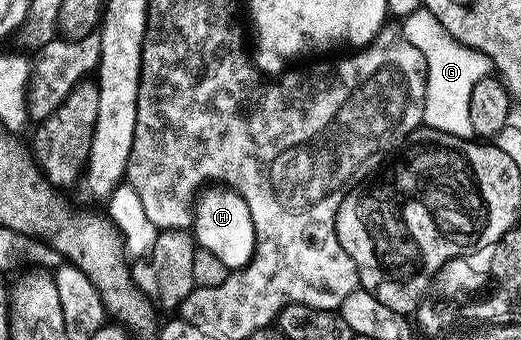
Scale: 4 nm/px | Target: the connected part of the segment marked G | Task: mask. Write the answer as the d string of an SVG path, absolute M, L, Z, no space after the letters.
M434 20L434 39L442 43L438 51L434 47L422 47L418 39L411 39L410 44L420 50L426 63L426 101L423 124L433 132L471 139L475 136L471 119L471 95L476 82L487 78L493 72L493 63L486 54L463 47L454 41L443 26Z

